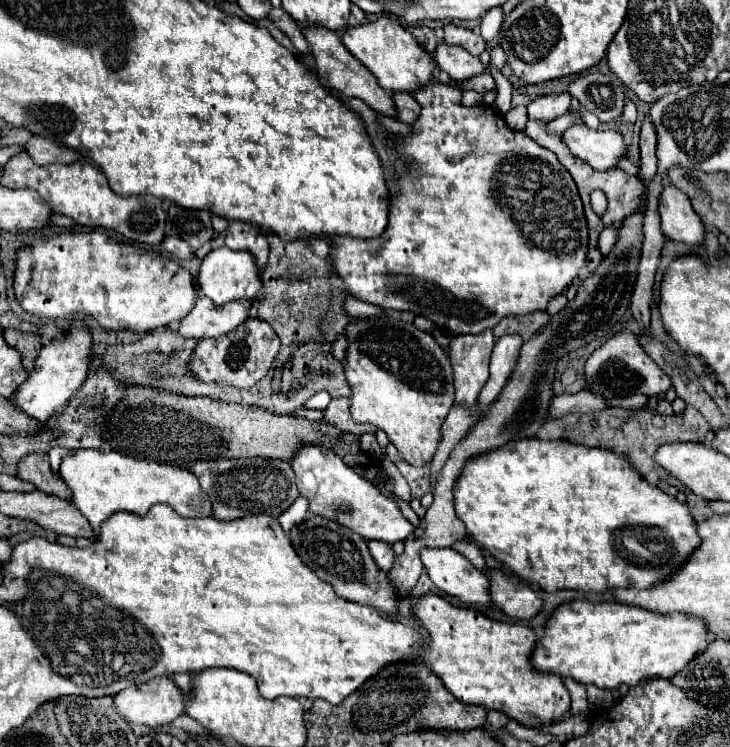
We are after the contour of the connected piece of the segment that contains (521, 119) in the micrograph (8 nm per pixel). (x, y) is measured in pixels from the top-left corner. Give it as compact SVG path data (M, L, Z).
M516 106L516 108L512 108L512 110L508 112L508 124L510 124L510 128L520 128L520 130L524 130L526 120L528 120L528 116L526 116L526 106Z

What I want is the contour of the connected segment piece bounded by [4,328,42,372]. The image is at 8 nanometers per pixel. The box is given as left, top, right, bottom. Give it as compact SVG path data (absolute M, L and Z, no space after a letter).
M8 328L8 330L4 330L4 340L10 346L14 346L14 348L18 348L22 352L22 356L24 356L24 360L22 360L24 368L28 372L34 370L34 362L38 358L40 348L42 348L40 334L26 334L26 332L20 332L16 328Z

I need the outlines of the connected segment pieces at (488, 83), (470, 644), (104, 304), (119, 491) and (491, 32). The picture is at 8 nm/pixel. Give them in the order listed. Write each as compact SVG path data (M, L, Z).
M484 72L482 76L474 76L474 80L468 80L466 84L460 84L464 90L476 90L478 94L486 92L496 92L496 84L490 72Z
M428 594L422 596L416 604L416 616L420 618L422 626L430 632L430 644L424 646L422 658L430 664L432 670L442 678L444 686L462 702L478 704L484 708L492 708L504 712L508 718L516 720L522 726L538 728L542 724L552 724L564 718L570 710L570 694L564 686L562 676L556 674L538 674L530 662L538 636L522 624L506 624L498 620L490 620L472 608L456 608L448 604L444 598Z
M74 232L74 234L60 234L54 238L40 238L30 242L34 250L34 270L32 280L28 282L24 294L20 294L20 274L16 276L14 288L20 306L38 316L46 318L62 318L62 316L84 316L92 314L100 326L106 330L138 330L150 332L160 326L180 322L196 304L196 280L194 276L178 264L178 260L170 260L158 252L146 252L132 244L120 242L102 232Z
M76 450L74 456L62 460L60 474L72 490L72 504L80 508L96 532L100 524L116 512L146 516L154 504L168 504L184 518L212 516L212 502L208 494L202 492L198 478L184 468L136 460L118 452L104 454L98 450Z
M502 6L498 8L492 8L486 16L482 16L482 24L480 24L480 34L484 40L492 40L498 30L500 30L500 24L502 24L502 18L504 18L504 12L502 12Z

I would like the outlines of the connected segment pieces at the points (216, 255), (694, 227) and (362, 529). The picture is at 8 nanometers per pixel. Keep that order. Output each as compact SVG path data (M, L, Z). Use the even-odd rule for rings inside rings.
M220 246L220 248L214 248L202 260L202 268L198 274L198 286L202 294L208 296L218 306L224 306L226 302L236 300L236 298L254 298L256 294L260 294L260 288L262 288L260 268L248 250L230 250L226 246Z
M666 186L660 198L662 232L670 240L686 244L704 244L704 224L694 212L690 198L674 186Z
M318 446L302 448L302 452L298 452L290 464L296 472L298 490L308 498L312 514L334 520L358 532L366 540L376 538L388 544L404 542L414 532L414 526L402 516L398 504L392 498L384 496L372 482L360 478L350 466L342 462L342 458L334 456L334 452Z

